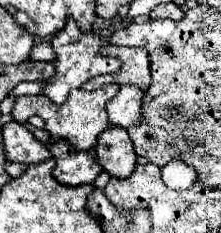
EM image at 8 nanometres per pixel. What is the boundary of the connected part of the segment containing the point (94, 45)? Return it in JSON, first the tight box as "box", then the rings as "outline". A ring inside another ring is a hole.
{"box":[41,17,121,103],"outline":[[[69,17],[69,21],[65,23],[63,31],[55,33],[53,39],[51,39],[51,45],[53,45],[53,51],[55,51],[55,73],[45,81],[45,85],[41,87],[41,95],[49,97],[53,103],[65,103],[67,97],[69,97],[69,91],[71,89],[77,89],[81,87],[87,79],[91,77],[97,77],[97,75],[105,75],[105,73],[113,73],[121,67],[121,61],[113,59],[113,57],[103,57],[99,55],[99,47],[101,47],[101,39],[97,35],[83,35],[75,21]]]}

